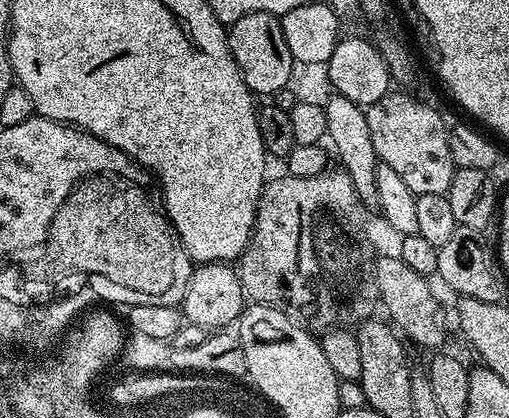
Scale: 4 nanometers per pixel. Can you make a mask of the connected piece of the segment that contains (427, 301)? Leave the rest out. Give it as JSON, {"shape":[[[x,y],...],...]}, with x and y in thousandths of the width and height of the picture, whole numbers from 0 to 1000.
{"shape":[[[776,605],[754,608],[737,620],[735,644],[739,648],[739,687],[747,701],[745,730],[750,742],[764,751],[768,778],[804,821],[819,818],[835,828],[841,842],[855,840],[872,818],[872,742],[849,696],[849,675],[843,667],[821,660]]]}

